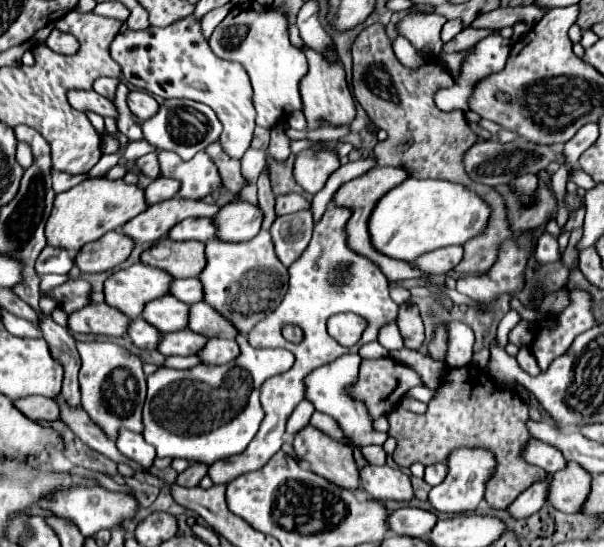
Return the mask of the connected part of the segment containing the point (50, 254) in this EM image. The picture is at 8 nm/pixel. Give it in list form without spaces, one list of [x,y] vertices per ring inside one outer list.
[[[45,247],[35,263],[37,275],[47,275],[47,273],[65,275],[69,273],[71,267],[73,267],[73,257],[65,249],[57,249],[57,247]]]

